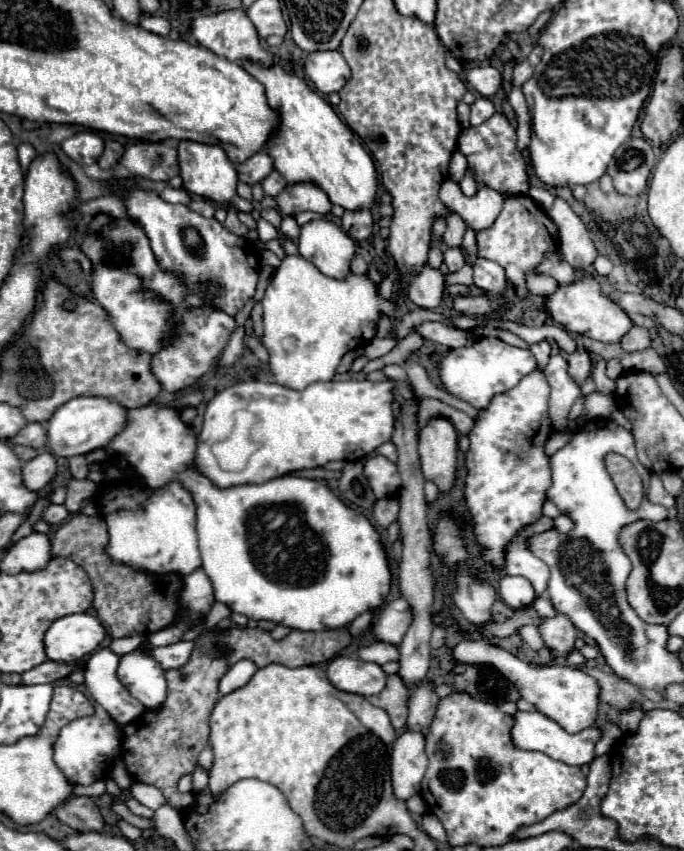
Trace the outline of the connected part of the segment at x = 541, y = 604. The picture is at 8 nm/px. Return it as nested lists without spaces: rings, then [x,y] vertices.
[[[540,595],[540,597],[534,601],[532,609],[534,609],[542,619],[550,619],[550,617],[558,615],[558,611],[552,607],[552,603],[548,601],[548,597],[546,597],[546,595]]]

